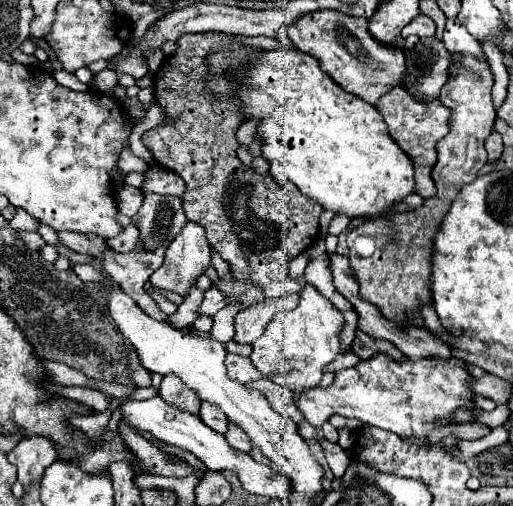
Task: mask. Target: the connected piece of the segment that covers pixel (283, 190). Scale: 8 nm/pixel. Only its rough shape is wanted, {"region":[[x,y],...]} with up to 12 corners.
{"region":[[177,41],[155,99],[179,123],[143,143],[187,191],[183,211],[265,297],[299,291],[285,259],[323,207],[241,165],[237,81]]}

